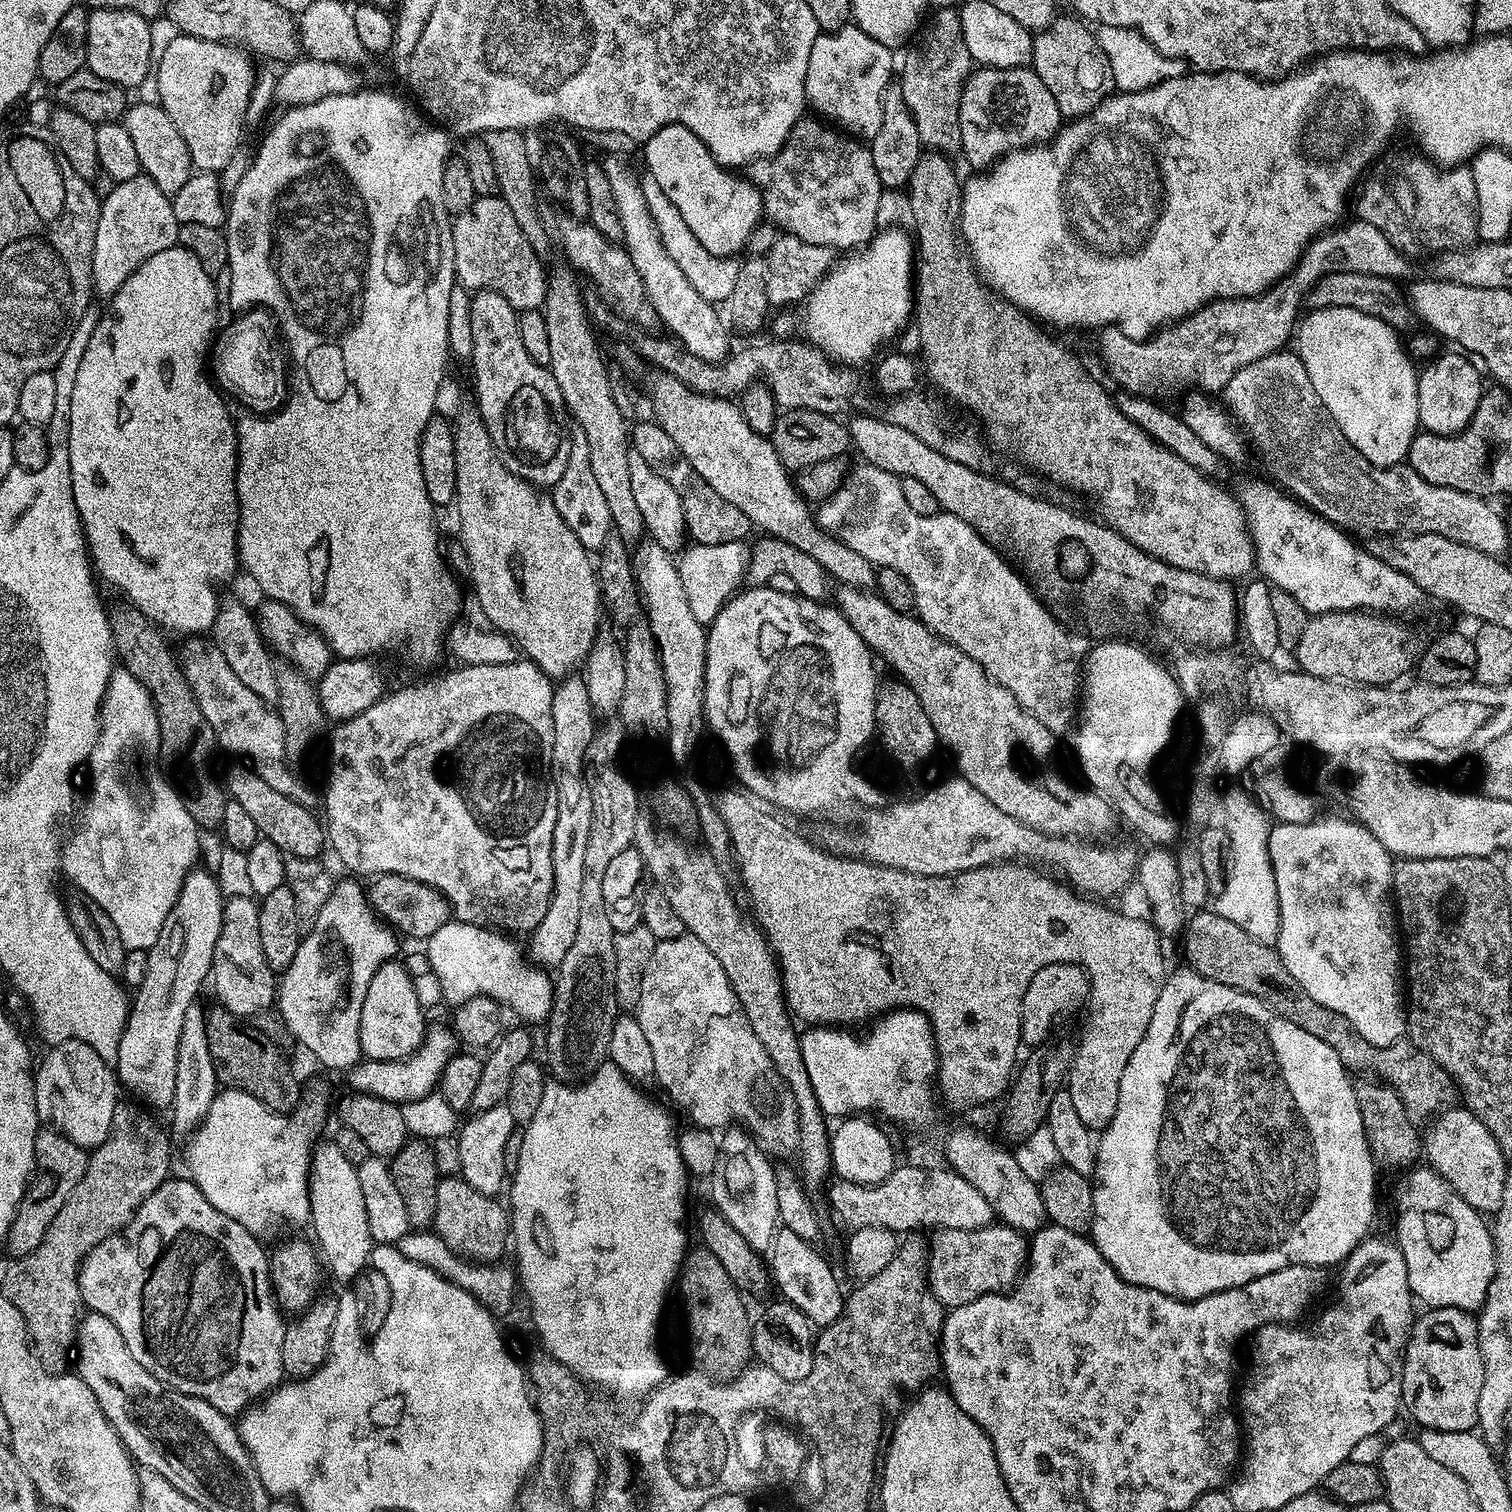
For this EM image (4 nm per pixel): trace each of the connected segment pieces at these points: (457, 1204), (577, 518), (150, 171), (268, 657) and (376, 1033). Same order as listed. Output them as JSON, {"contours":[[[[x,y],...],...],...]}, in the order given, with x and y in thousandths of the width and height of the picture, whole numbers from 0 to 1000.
{"contours":[[[[294,777],[290,784],[290,792],[286,806],[287,814],[292,819],[292,821],[295,821],[295,824],[298,824],[298,827],[300,827],[304,831],[313,835],[330,834],[333,831],[331,830],[333,829],[333,825],[335,823],[337,825],[337,823],[337,802],[333,796],[331,797],[328,793],[327,790],[313,787],[313,784],[311,784],[304,777]]],[[[382,282],[378,284],[376,291],[377,300],[372,311],[372,315],[364,324],[367,337],[377,348],[377,351],[385,358],[385,361],[390,364],[396,364],[405,351],[405,343],[403,343],[403,335],[401,335],[401,329],[398,327],[398,321],[394,318],[393,312],[391,310],[390,303],[390,293],[388,292],[387,286]]],[[[105,68],[90,69],[84,72],[81,77],[81,81],[83,89],[86,89],[89,94],[89,99],[91,102],[91,107],[95,116],[101,119],[101,122],[104,123],[111,130],[115,130],[120,125],[126,117],[128,116],[127,105],[126,99],[118,89],[118,83],[112,81],[112,75],[106,71]]],[[[149,396],[146,399],[140,412],[139,421],[143,423],[142,428],[149,434],[149,438],[161,452],[168,456],[175,464],[181,464],[184,462],[183,437],[172,418],[170,408],[164,405],[164,402],[160,397]]],[[[261,634],[254,636],[245,647],[242,660],[238,669],[238,695],[245,701],[267,701],[272,698],[280,688],[282,674],[278,667],[276,649]]]]}

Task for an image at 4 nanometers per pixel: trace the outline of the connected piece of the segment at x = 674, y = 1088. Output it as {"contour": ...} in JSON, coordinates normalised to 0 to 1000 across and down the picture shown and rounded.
{"contour":[[[451,618],[448,620],[442,622],[435,622],[433,626],[433,630],[430,631],[430,636],[427,636],[427,642],[425,644],[423,650],[423,659],[419,667],[421,675],[425,679],[425,684],[427,684],[427,689],[430,689],[430,694],[433,694],[433,708],[434,708],[433,716],[437,716],[439,719],[439,722],[456,738],[457,743],[461,746],[467,746],[469,747],[478,747],[479,745],[486,742],[492,748],[495,749],[500,755],[503,762],[511,763],[511,762],[526,762],[526,756],[528,755],[528,731],[525,729],[525,724],[522,718],[512,708],[512,702],[509,702],[509,697],[507,697],[507,692],[499,687],[499,681],[496,681],[496,676],[480,647],[480,642],[475,639],[475,634],[462,623],[462,620],[456,618]]]}

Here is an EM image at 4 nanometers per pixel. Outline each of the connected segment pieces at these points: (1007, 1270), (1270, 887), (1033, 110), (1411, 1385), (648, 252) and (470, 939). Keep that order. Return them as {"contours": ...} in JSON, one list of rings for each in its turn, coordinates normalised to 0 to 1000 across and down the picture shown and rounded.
{"contours":[[[[657,808],[652,812],[631,813],[623,812],[614,823],[612,849],[620,861],[629,866],[647,857],[664,854],[674,847],[680,835],[678,815],[667,812],[663,808]]],[[[817,524],[813,524],[810,529],[808,547],[812,550],[813,565],[812,580],[810,581],[810,588],[804,593],[803,603],[808,607],[820,612],[832,623],[843,625],[847,612],[847,603],[845,586],[843,583],[843,575],[839,562],[840,540],[833,531],[831,532]]],[[[646,44],[638,56],[635,72],[635,97],[643,112],[651,112],[662,103],[673,98],[682,98],[696,92],[702,84],[702,77],[697,62],[692,60],[689,52],[682,45]]],[[[945,864],[942,870],[936,871],[929,892],[929,908],[927,909],[927,929],[937,939],[939,944],[973,947],[977,944],[978,924],[980,920],[980,893],[978,890],[977,871],[967,865]]],[[[403,103],[397,106],[399,114],[403,118],[403,126],[405,126],[406,135],[409,138],[409,146],[411,148],[411,163],[417,168],[419,177],[425,184],[429,199],[434,206],[436,214],[444,219],[442,220],[459,236],[468,236],[468,225],[472,225],[474,231],[470,233],[472,240],[476,240],[481,237],[484,229],[481,222],[482,218],[479,212],[477,212],[476,204],[464,197],[462,192],[459,191],[454,184],[454,181],[448,177],[448,174],[440,167],[440,161],[435,155],[435,148],[427,136],[425,121],[415,107],[409,103]]],[[[297,608],[283,620],[281,624],[280,629],[284,635],[284,643],[288,646],[293,659],[299,665],[305,665],[315,659],[322,659],[330,665],[336,665],[340,668],[345,674],[348,675],[347,677],[359,677],[362,675],[363,669],[364,669],[366,649],[364,646],[362,647],[359,644],[360,642],[358,640],[351,636],[348,638],[343,627],[336,620],[339,621],[323,614]]]]}

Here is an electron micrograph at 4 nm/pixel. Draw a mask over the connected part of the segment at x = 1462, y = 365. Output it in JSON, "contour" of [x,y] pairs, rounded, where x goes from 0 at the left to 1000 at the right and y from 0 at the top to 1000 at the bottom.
{"contour":[[[958,233],[956,235],[950,235],[946,239],[942,240],[938,247],[938,274],[939,274],[938,282],[941,285],[951,286],[954,288],[965,286],[970,282],[978,269],[980,260],[979,244],[978,243],[976,244],[971,239],[973,237],[970,235],[963,233]]]}

